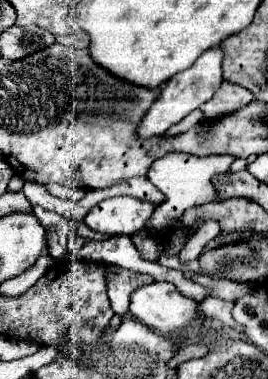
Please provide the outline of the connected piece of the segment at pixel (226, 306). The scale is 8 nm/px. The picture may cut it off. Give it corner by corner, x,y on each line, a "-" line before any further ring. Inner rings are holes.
207,296
203,302
201,302
201,310
207,318
211,320
219,320
225,328
231,328
235,330
237,334
243,334
243,326
239,326
233,318
231,318
231,304
229,302
223,302
221,298
217,296

